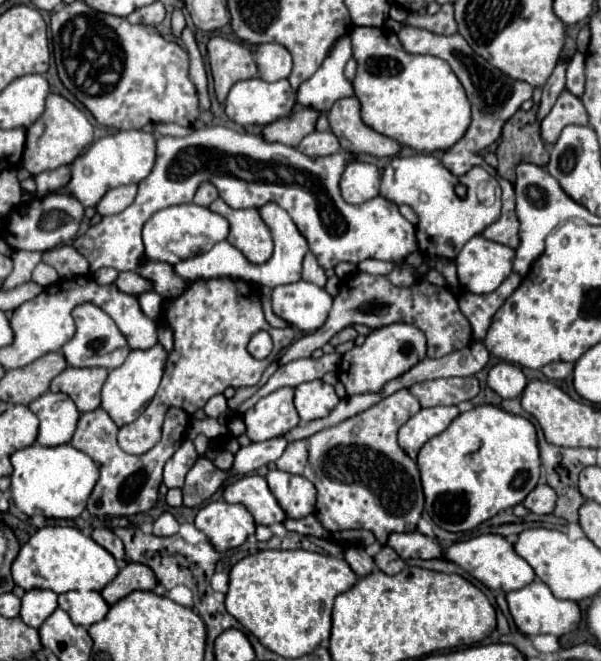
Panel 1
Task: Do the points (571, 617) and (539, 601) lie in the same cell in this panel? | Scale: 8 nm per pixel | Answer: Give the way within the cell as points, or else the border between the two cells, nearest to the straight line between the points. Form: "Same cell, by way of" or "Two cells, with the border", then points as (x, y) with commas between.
Same cell, by way of (554, 622)

